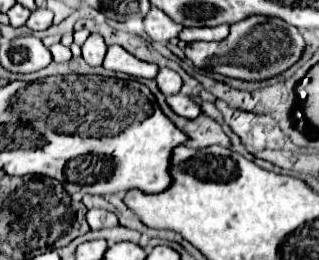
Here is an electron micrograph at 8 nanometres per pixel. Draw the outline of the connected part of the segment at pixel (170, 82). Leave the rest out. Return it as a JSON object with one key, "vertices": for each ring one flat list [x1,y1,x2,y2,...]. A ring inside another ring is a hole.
{"vertices":[[160,68,158,76,156,76,156,82,158,82,158,88,170,96,170,94,178,94,180,88,182,88,182,78,178,72,170,70,170,68]]}

